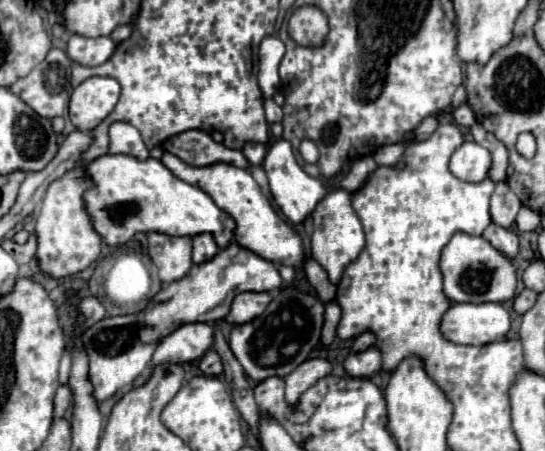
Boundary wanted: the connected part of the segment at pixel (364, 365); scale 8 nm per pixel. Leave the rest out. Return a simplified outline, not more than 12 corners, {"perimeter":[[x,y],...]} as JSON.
{"perimeter":[[378,348],[352,352],[344,368],[354,378],[368,378],[382,368]]}

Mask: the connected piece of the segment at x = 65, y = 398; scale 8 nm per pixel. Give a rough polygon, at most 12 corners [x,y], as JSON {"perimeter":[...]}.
{"perimeter":[[60,386],[54,398],[54,418],[62,418],[70,404],[70,388]]}

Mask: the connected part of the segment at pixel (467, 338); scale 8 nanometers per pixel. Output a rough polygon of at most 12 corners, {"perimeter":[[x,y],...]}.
{"perimeter":[[456,304],[442,320],[454,344],[506,340],[502,304]]}

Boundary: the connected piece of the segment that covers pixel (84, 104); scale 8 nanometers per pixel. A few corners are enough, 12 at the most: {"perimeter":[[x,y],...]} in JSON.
{"perimeter":[[92,76],[70,96],[70,122],[94,130],[116,106],[120,84]]}

